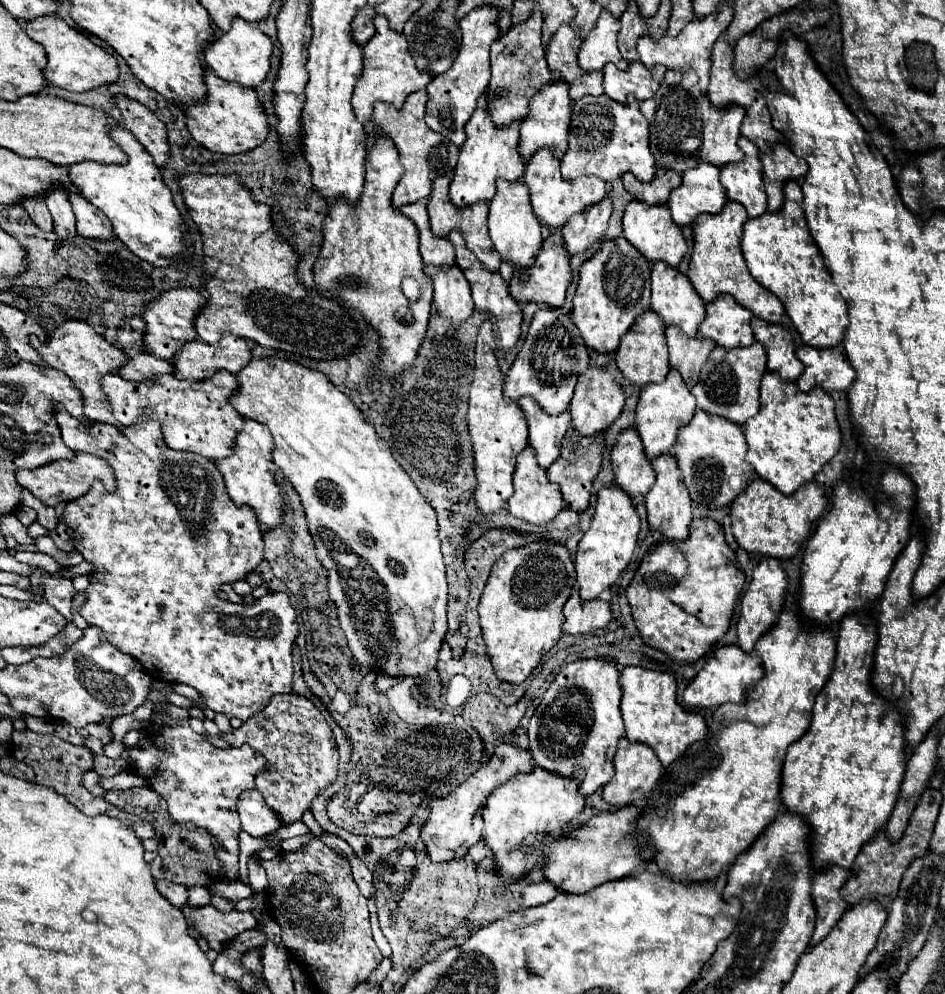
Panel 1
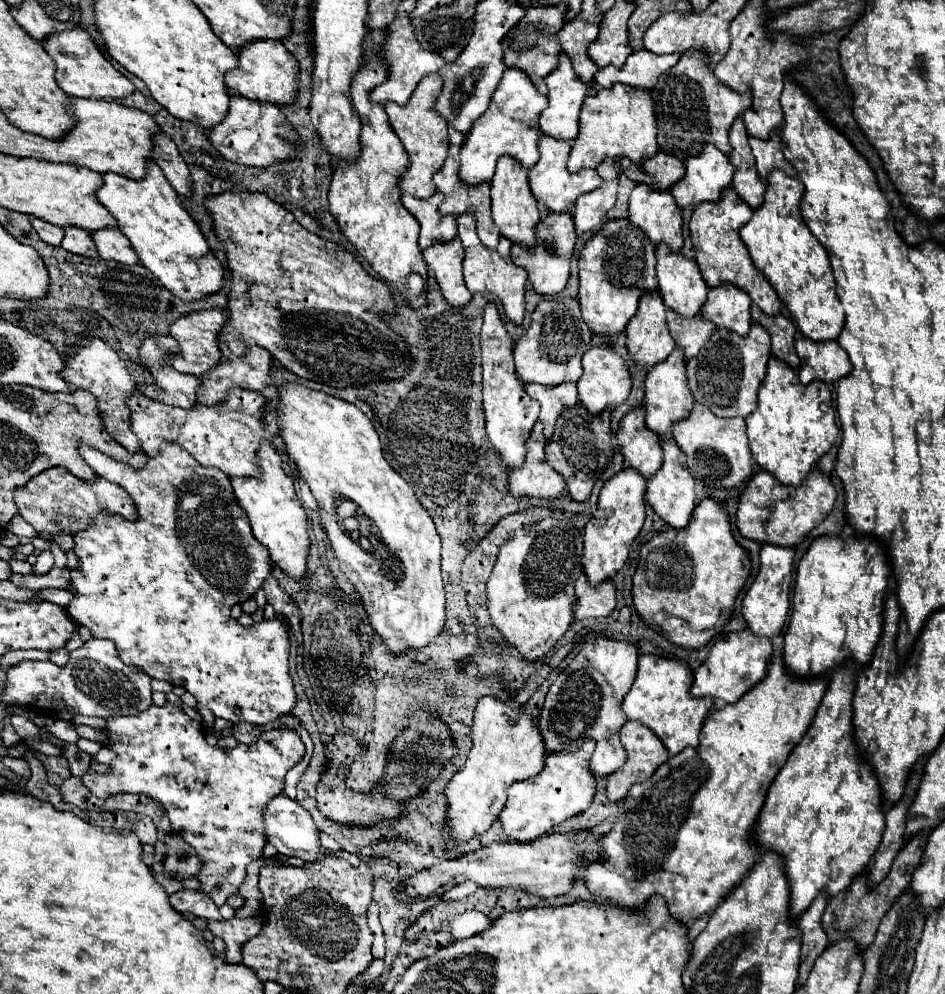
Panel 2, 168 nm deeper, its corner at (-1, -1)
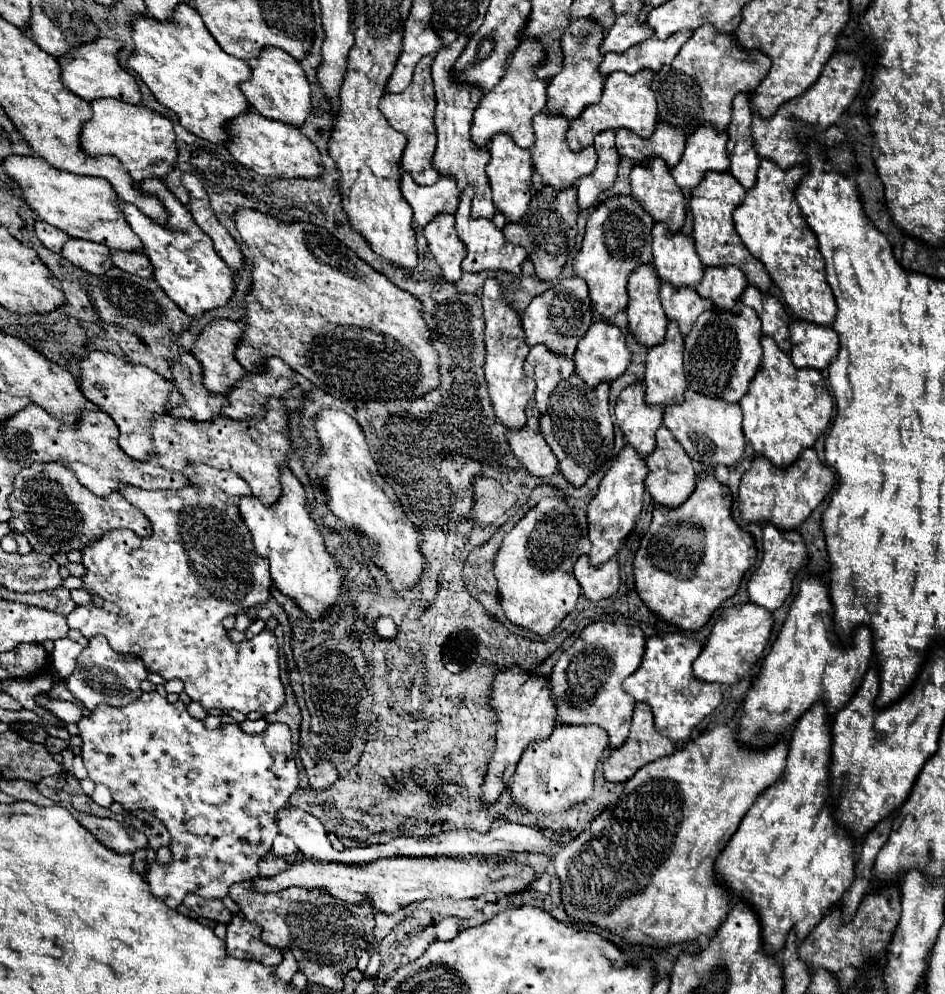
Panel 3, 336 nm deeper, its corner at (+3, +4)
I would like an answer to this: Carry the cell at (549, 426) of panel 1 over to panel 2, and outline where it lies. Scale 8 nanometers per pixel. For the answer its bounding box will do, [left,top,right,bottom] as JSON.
[526,382,578,436]

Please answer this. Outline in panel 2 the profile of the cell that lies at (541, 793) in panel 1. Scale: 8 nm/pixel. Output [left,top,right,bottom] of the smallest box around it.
[500,740,596,842]

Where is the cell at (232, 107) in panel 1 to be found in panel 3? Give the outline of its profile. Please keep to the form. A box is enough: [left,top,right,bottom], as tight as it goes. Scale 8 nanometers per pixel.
[226,111,320,179]

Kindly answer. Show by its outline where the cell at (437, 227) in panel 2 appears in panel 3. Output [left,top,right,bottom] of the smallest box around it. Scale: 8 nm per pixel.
[402,175,460,229]

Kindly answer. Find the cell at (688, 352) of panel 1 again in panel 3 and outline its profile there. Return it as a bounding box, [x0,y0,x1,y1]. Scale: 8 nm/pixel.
[660,283,712,337]

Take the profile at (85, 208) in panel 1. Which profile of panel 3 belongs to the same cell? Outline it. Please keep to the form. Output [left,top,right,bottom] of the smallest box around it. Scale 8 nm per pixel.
[110,249,152,277]

